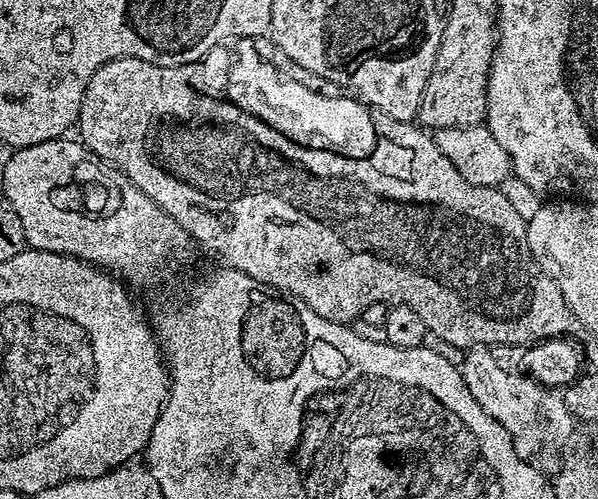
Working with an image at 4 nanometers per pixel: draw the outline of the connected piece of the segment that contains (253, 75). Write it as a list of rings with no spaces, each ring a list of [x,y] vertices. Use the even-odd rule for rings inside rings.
[[[240,41],[235,61],[230,61],[227,75],[228,101],[259,116],[273,128],[292,135],[295,142],[313,149],[329,149],[347,155],[351,151],[367,151],[372,143],[372,127],[366,115],[370,107],[352,96],[328,99],[312,89],[293,80],[286,79],[274,66],[263,60],[255,50],[252,41]]]

